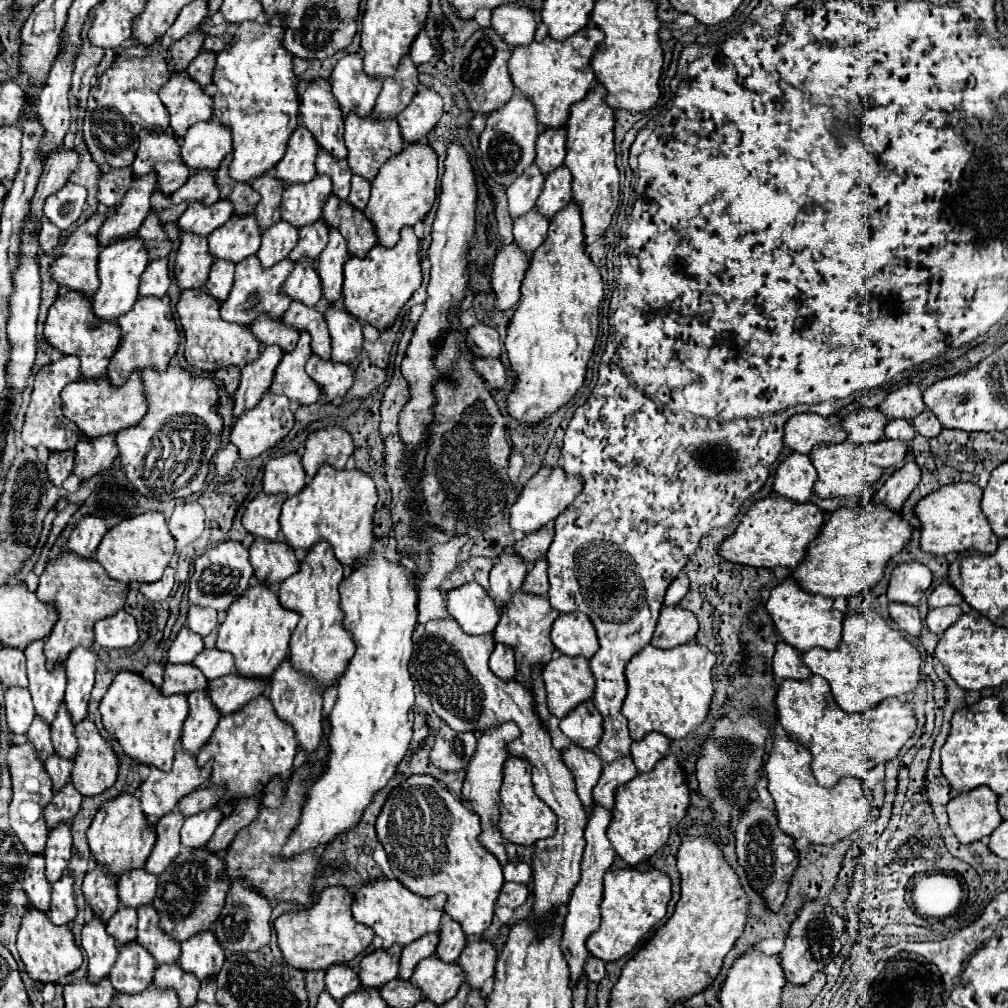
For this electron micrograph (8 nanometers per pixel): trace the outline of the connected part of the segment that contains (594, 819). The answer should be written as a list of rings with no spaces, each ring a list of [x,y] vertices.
[[[594,805],[588,825],[584,829],[586,847],[584,847],[582,865],[580,865],[580,881],[574,885],[570,901],[568,901],[568,913],[566,913],[566,921],[564,921],[564,939],[562,939],[562,949],[564,949],[564,955],[570,965],[570,983],[572,985],[576,985],[584,977],[584,965],[592,957],[586,947],[586,941],[600,927],[600,907],[598,905],[602,901],[602,881],[604,881],[602,877],[610,869],[610,865],[616,857],[616,851],[606,837],[610,817],[612,817],[612,813],[608,813],[606,809],[600,809],[600,805]]]

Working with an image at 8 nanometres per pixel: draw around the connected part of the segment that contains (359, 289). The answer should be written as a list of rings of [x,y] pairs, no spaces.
[[[412,227],[402,229],[400,241],[386,249],[382,245],[374,245],[366,257],[352,257],[344,265],[344,307],[356,317],[366,319],[376,329],[386,329],[392,325],[404,303],[412,297],[412,293],[422,283],[422,271],[420,271],[420,239],[416,237]]]

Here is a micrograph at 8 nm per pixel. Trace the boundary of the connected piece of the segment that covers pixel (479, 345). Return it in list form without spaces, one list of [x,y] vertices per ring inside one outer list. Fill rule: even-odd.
[[[476,323],[474,327],[468,329],[468,343],[474,351],[476,357],[500,357],[502,355],[502,345],[498,331],[494,327],[488,327],[484,323]]]

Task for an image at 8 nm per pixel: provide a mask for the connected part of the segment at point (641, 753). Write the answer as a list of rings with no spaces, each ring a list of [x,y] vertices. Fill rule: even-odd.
[[[650,733],[648,737],[632,743],[632,759],[640,773],[648,773],[654,765],[670,753],[670,739],[662,733]]]

